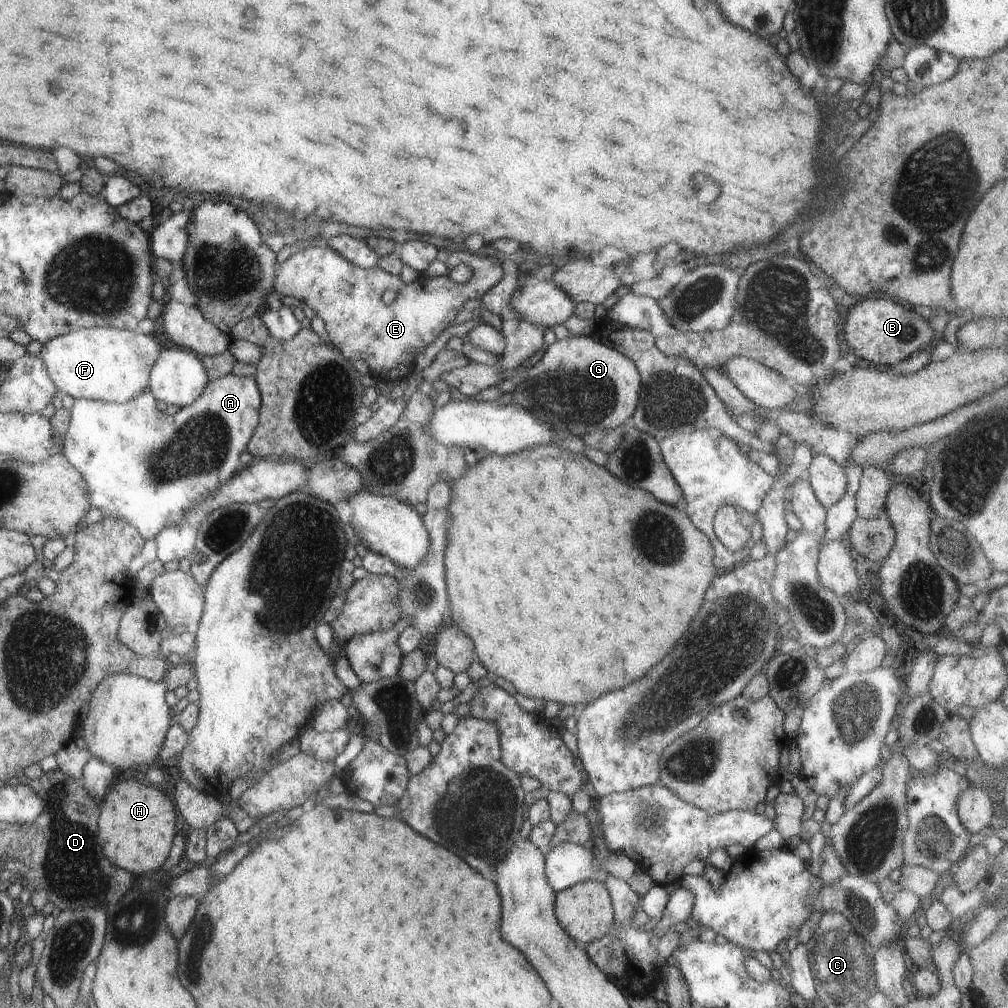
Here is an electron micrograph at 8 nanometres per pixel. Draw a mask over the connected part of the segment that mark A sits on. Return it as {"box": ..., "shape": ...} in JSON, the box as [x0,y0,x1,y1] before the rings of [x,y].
{"box":[60,370,262,540],"shape":[[[239,370],[207,382],[203,392],[173,416],[159,412],[155,402],[147,389],[123,403],[75,398],[68,410],[67,429],[60,443],[60,454],[77,470],[87,488],[89,509],[97,510],[101,520],[123,520],[144,540],[155,536],[165,526],[177,524],[185,508],[199,506],[207,496],[213,496],[229,476],[238,472],[239,455],[245,451],[257,427],[262,407],[252,376]]]}

